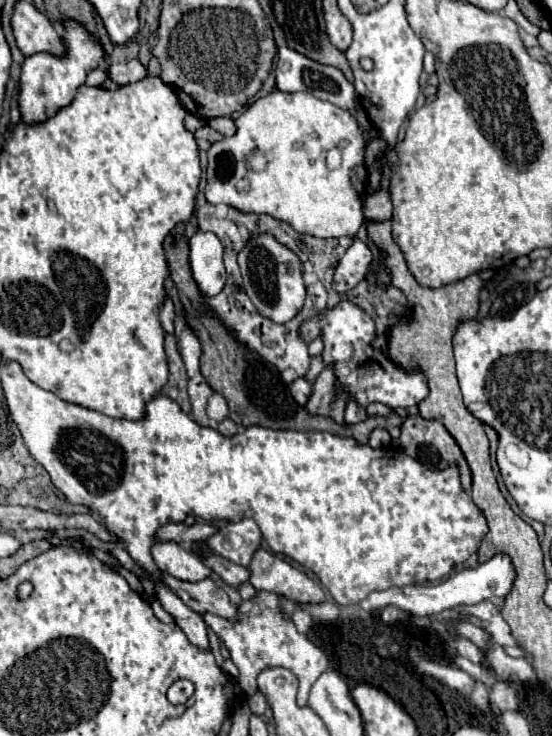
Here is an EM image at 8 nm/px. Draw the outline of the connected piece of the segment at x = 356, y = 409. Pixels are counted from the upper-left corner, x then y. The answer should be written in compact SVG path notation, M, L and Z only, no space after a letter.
M348 401L346 403L346 421L348 423L360 423L360 421L364 421L366 419L366 409L364 407L360 407L356 401Z

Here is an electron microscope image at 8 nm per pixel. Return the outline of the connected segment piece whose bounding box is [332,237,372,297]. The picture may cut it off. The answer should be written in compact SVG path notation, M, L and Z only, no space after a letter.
M358 237L352 239L352 245L346 249L340 265L334 271L332 289L346 297L366 275L366 267L372 261L372 249Z

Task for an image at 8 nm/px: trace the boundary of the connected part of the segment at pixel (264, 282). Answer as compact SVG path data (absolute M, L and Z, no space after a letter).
M258 235L252 237L248 245L240 251L238 265L242 271L244 291L262 317L284 325L298 315L304 305L306 287L302 281L302 263L290 249L280 245L272 235Z

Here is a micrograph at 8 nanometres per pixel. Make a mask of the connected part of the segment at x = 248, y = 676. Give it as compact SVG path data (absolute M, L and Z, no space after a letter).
M258 591L258 595L250 601L240 603L240 621L228 621L212 613L202 615L204 623L222 639L222 645L230 651L230 659L240 669L238 687L242 689L244 697L250 699L256 693L256 677L266 667L284 667L290 669L298 681L298 705L308 703L308 693L314 681L320 677L322 671L332 667L336 663L336 657L320 647L316 647L312 641L308 641L304 635L300 635L292 623L292 619L284 617L280 611L280 597Z

